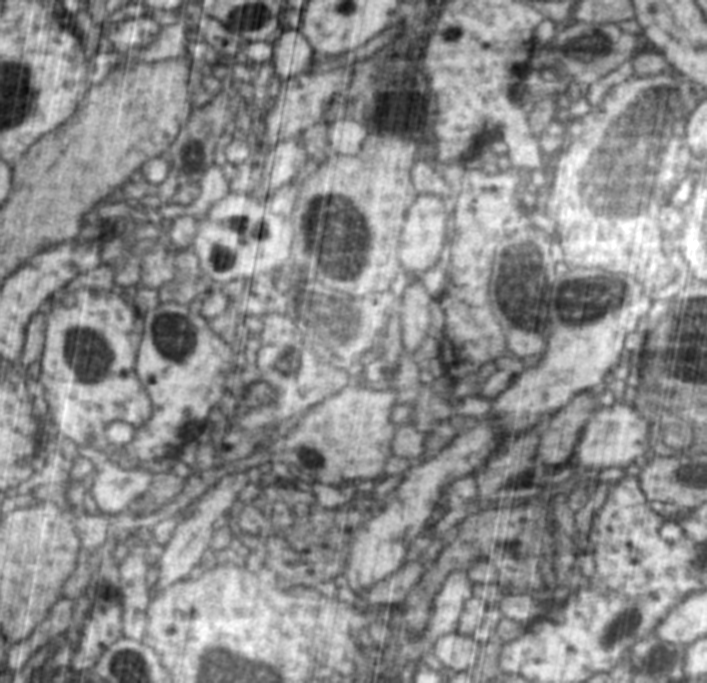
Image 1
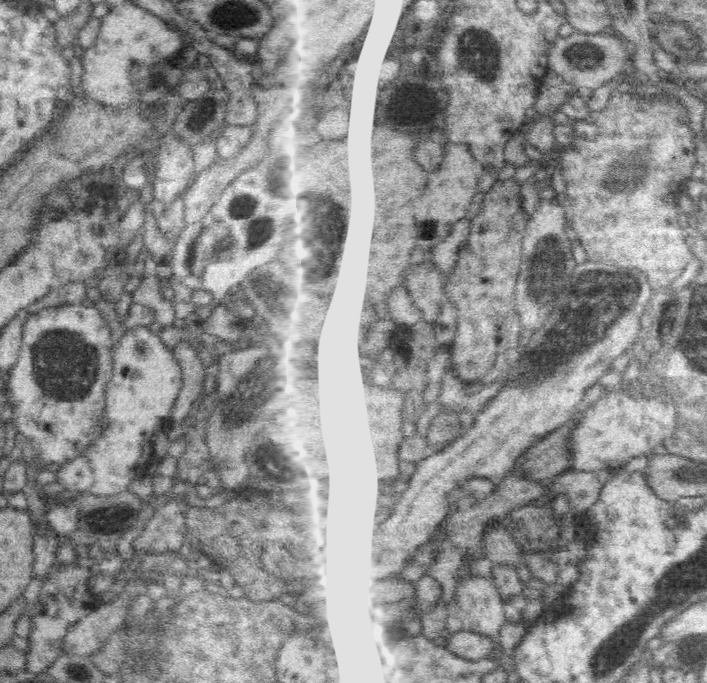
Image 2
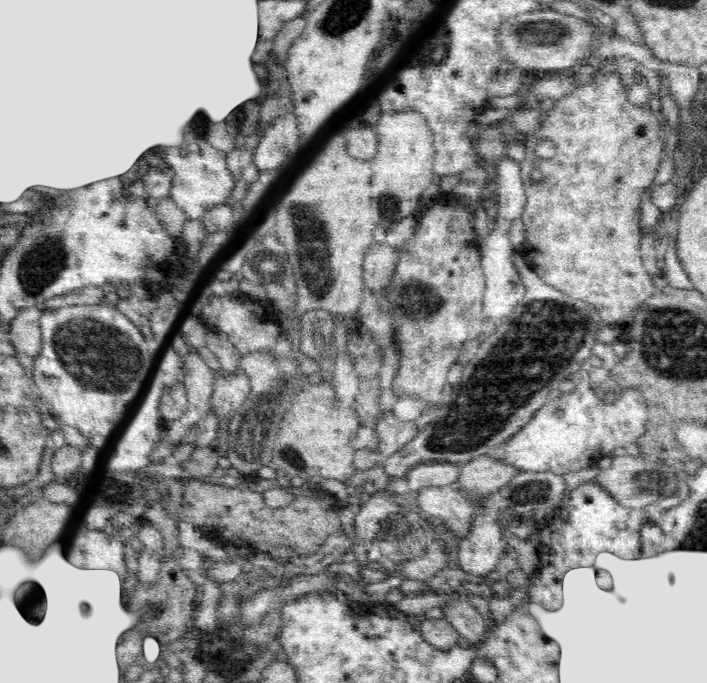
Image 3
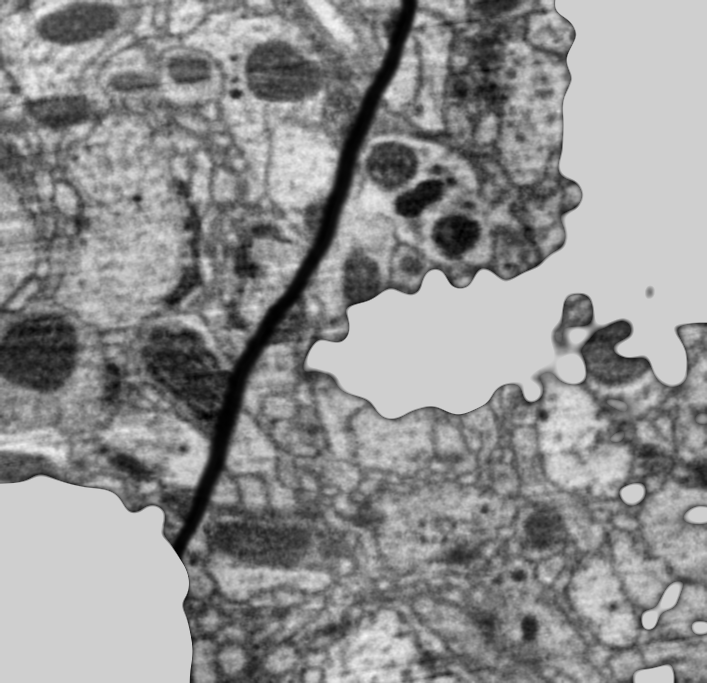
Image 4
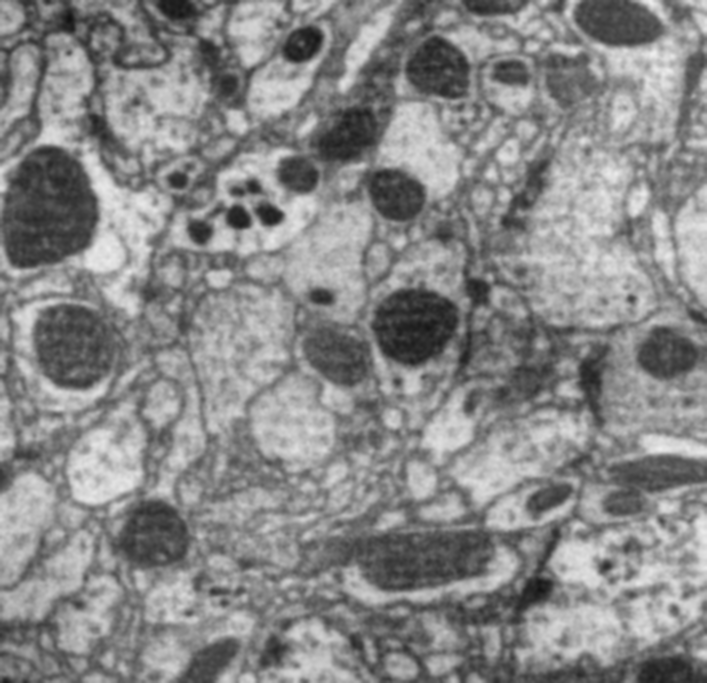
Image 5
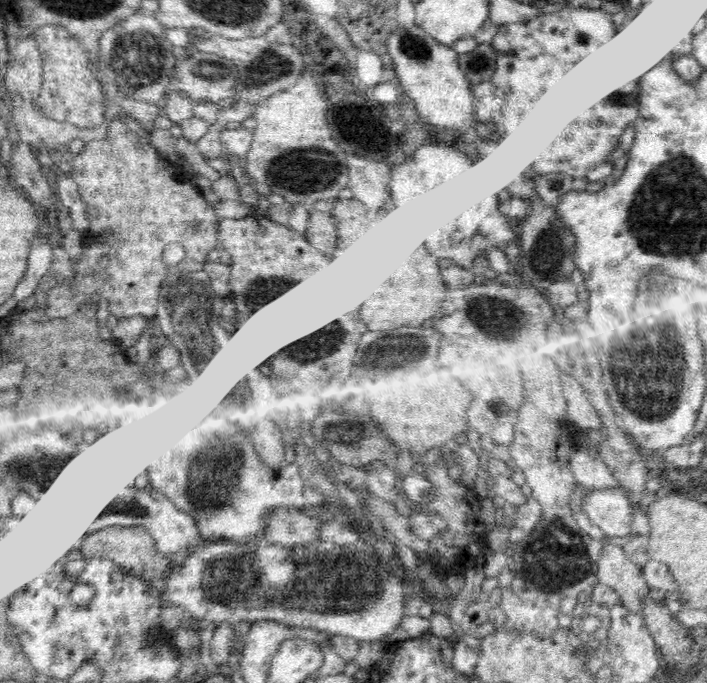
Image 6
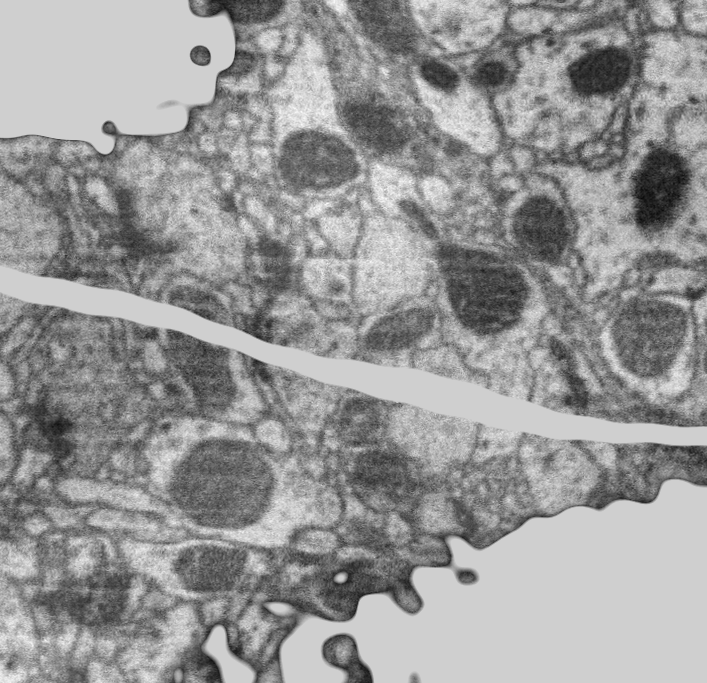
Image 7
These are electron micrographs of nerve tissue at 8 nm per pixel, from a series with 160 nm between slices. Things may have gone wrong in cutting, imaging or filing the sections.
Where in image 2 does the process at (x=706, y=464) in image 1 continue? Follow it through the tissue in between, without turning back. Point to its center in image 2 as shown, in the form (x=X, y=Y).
(x=670, y=476)

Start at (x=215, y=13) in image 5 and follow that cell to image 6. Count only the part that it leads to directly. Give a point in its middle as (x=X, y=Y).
(x=502, y=9)

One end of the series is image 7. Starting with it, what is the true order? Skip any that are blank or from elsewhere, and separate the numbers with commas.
7, 6, 5, 4, 3, 2, 1

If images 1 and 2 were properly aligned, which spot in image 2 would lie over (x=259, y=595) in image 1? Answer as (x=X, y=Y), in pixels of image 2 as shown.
(x=246, y=611)

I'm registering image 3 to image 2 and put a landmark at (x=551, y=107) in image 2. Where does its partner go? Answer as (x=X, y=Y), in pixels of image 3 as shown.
(x=518, y=87)

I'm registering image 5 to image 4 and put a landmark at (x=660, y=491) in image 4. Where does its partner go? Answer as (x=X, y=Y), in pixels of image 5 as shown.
(x=39, y=493)

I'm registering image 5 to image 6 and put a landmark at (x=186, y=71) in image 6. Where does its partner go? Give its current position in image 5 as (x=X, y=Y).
(x=511, y=82)

